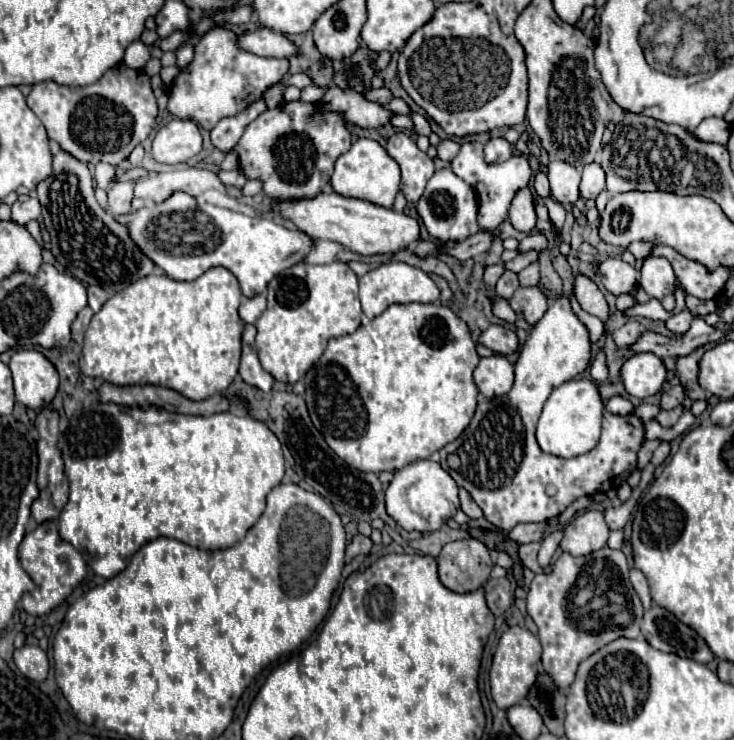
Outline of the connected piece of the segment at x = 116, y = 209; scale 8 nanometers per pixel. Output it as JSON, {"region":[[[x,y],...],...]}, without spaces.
{"region":[[[118,182],[108,192],[108,204],[114,216],[128,212],[130,200],[132,200],[132,182]]]}

